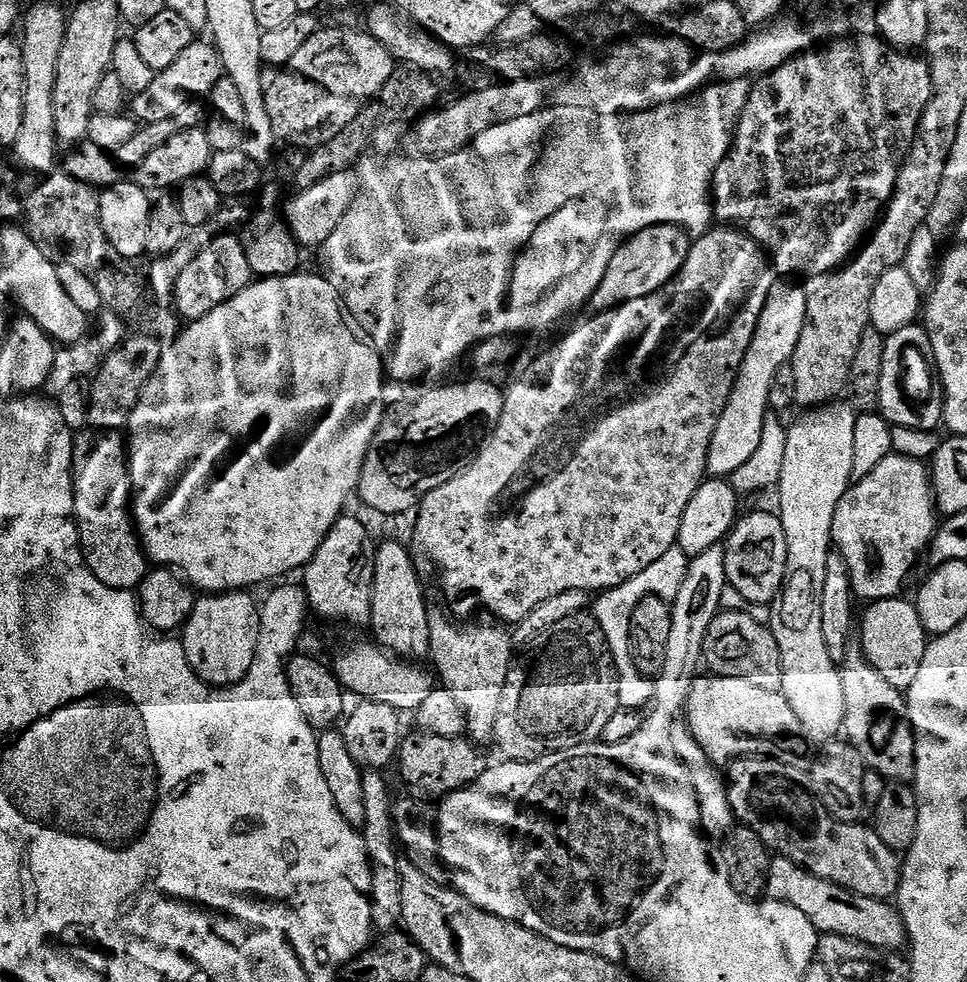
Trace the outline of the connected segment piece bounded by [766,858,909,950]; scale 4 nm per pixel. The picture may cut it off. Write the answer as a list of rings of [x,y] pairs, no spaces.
[[[776,858],[771,861],[766,896],[770,900],[786,902],[794,906],[794,910],[802,910],[816,931],[826,936],[845,936],[885,950],[900,950],[903,944],[905,947],[909,943],[904,919],[891,903],[862,898],[834,882],[810,874],[793,860]]]

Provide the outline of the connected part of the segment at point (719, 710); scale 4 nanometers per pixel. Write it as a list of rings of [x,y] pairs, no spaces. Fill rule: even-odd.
[[[697,675],[692,684],[686,705],[686,723],[698,746],[715,765],[728,766],[741,758],[767,758],[780,760],[797,770],[809,767],[810,741],[783,692],[762,690],[762,686],[754,686],[754,682],[746,678],[704,675]]]

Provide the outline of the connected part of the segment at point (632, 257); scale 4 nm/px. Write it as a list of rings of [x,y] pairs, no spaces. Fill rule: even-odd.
[[[677,224],[650,226],[634,234],[625,240],[614,258],[610,258],[610,266],[606,266],[606,274],[602,274],[602,282],[598,282],[598,290],[594,290],[592,295],[591,311],[596,314],[609,312],[620,304],[634,302],[634,298],[646,298],[646,294],[654,294],[669,284],[678,270],[682,270],[692,246],[693,241],[688,233]]]

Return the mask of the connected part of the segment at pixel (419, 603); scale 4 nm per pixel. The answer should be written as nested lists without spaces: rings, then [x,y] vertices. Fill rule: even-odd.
[[[388,540],[385,544],[381,543],[376,549],[376,569],[374,570],[374,590],[372,591],[372,605],[370,606],[370,636],[375,643],[379,644],[385,652],[393,657],[399,658],[405,662],[424,662],[429,659],[428,651],[430,650],[430,607],[424,601],[424,584],[420,581],[422,576],[421,569],[417,568],[416,561],[409,549],[404,548],[396,540]]]

